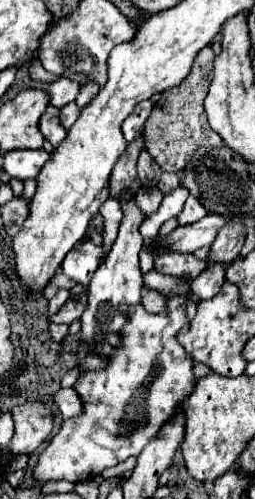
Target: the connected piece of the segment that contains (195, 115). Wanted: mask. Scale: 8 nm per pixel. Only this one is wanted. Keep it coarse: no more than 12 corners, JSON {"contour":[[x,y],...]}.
{"contour":[[214,52],[164,90],[144,122],[146,150],[180,174],[196,150],[224,146],[204,98]]}

